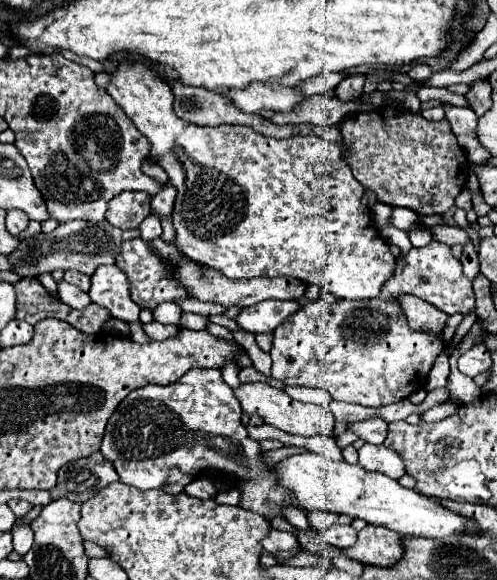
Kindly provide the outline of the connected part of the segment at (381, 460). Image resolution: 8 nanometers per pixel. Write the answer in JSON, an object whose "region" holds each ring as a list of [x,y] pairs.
{"region":[[[364,445],[358,449],[358,465],[364,467],[366,471],[374,471],[374,473],[384,473],[392,479],[400,479],[406,469],[404,469],[404,461],[400,459],[400,455],[384,445]]]}

